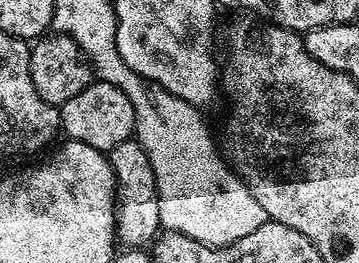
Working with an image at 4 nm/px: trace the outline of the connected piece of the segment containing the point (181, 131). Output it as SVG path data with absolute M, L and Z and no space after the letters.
M153 89L150 95L143 96L141 100L138 98L133 108L137 114L135 138L147 153L155 173L159 217L165 231L183 233L208 247L226 247L247 237L247 233L255 233L259 225L267 222L263 205L259 205L245 180L227 162L218 144L217 147L213 144L209 127L201 120L202 112L198 108L160 89Z

